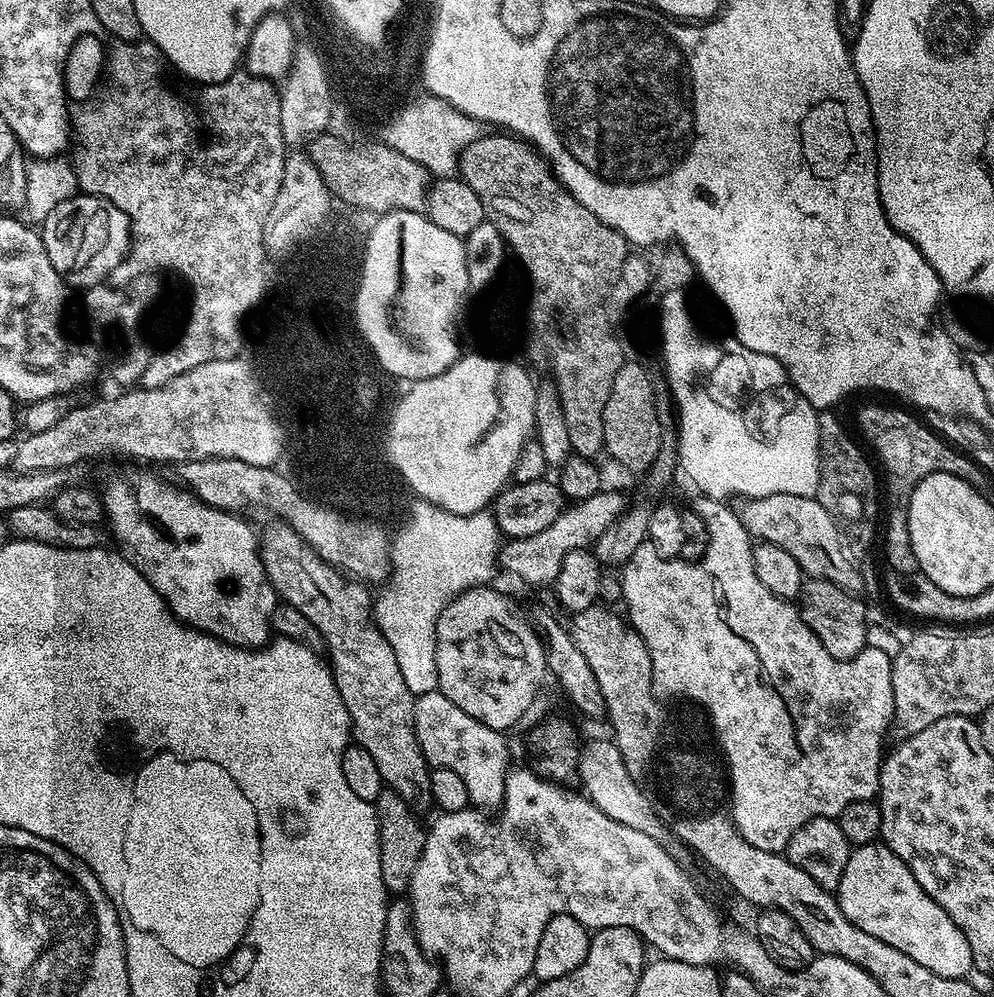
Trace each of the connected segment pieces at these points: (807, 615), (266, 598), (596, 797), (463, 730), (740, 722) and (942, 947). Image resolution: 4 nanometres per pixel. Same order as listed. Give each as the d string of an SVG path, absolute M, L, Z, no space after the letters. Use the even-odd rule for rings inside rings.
M805 579L804 587L800 589L798 597L800 616L806 622L806 626L810 626L822 650L826 650L830 658L849 660L866 647L870 617L860 598L859 595L834 586L828 580Z
M132 472L129 476L114 477L113 480L105 486L104 492L102 491L102 499L104 501L106 520L107 523L112 523L112 532L116 535L117 542L121 544L119 547L126 553L132 565L148 579L150 586L154 586L154 590L158 590L158 594L166 601L171 612L186 624L199 628L202 632L208 632L228 644L234 644L237 648L259 648L267 644L273 635L272 615L276 612L278 597L274 586L268 581L268 574L264 569L262 544L258 539L258 532L255 532L255 530L243 520L245 518L243 515L218 510L214 506L210 506L206 502L199 500L193 492L189 492L187 488L181 486L179 483L173 482L171 479L169 480L170 481L163 480L156 472Z
M592 740L580 749L580 762L578 765L578 781L583 795L591 800L606 818L614 818L614 822L622 822L622 826L631 826L641 834L647 834L650 838L664 842L669 839L668 827L664 825L658 813L655 812L650 798L630 778L630 770L626 770L626 762L622 762L622 754L618 750L615 740ZM667 838L667 839L666 839Z
M438 690L416 697L414 724L427 763L458 774L466 785L469 803L473 807L494 810L503 803L505 779L510 771L510 748L503 731L470 717Z
M645 541L621 567L618 579L623 592L622 604L628 607L626 619L642 638L650 654L650 666L653 670L664 668L664 685L661 688L659 685L659 695L677 696L680 702L707 706L716 719L735 776L733 800L737 834L750 842L750 846L758 846L758 850L783 853L792 835L807 820L816 817L818 808L812 797L808 768L803 764L805 753L796 741L796 728L786 710L786 702L782 702L782 698L778 698L776 691L768 685L760 671L758 654L754 654L750 642L738 638L724 617L718 595L718 589L724 585L724 560L716 564L716 556L712 556L709 543L701 560L690 562L679 557L664 557L656 546Z
M877 842L853 847L848 853L846 870L842 870L840 885L834 889L834 895L840 903L842 914L846 914L846 918L850 918L850 922L854 922L858 930L866 930L866 934L886 942L886 946L902 950L902 954L914 958L914 962L926 966L926 970L942 978L955 980L965 979L969 975L967 972L973 971L970 942L966 942L966 934L962 934L962 930L954 926L954 918L950 918L950 914L946 914L946 910L942 910L942 906L938 906L938 902L934 902L934 898L930 898L930 894L926 894L922 886L918 886L906 862L902 862L898 854L890 851L887 844Z

